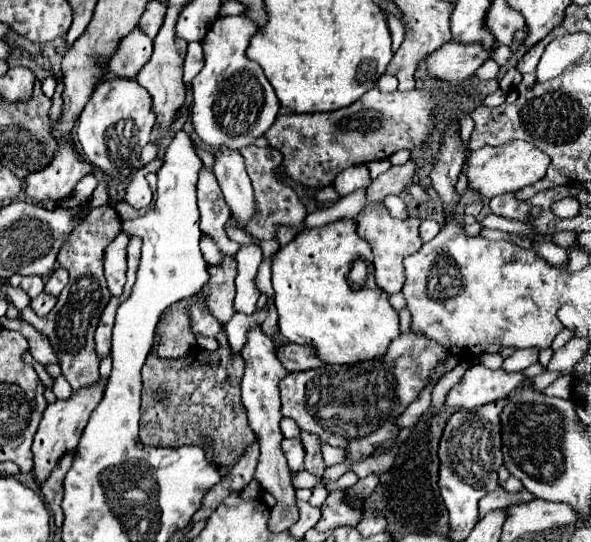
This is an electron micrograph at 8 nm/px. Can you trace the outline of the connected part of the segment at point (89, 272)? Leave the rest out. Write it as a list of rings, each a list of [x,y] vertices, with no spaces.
[[[101,205],[93,209],[85,223],[81,223],[67,239],[67,243],[61,247],[57,261],[63,269],[69,271],[69,283],[63,289],[63,293],[57,299],[55,309],[47,317],[33,315],[31,307],[25,307],[21,311],[21,317],[31,323],[43,337],[49,339],[59,365],[63,369],[65,379],[73,389],[81,389],[85,385],[91,385],[99,379],[99,355],[95,353],[95,325],[99,325],[99,317],[111,299],[111,293],[107,289],[107,281],[103,275],[103,253],[105,247],[113,241],[115,235],[121,231],[121,219],[115,213],[111,205]]]

